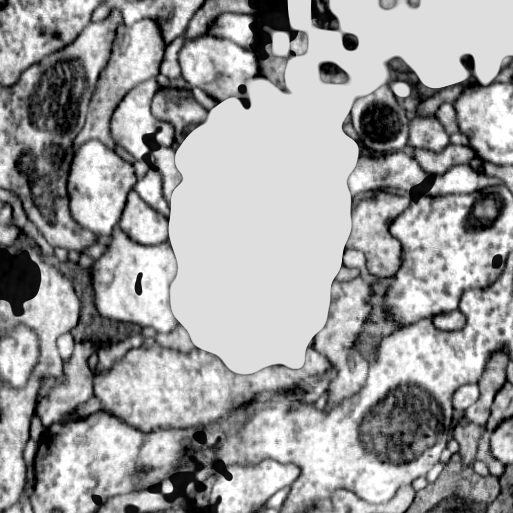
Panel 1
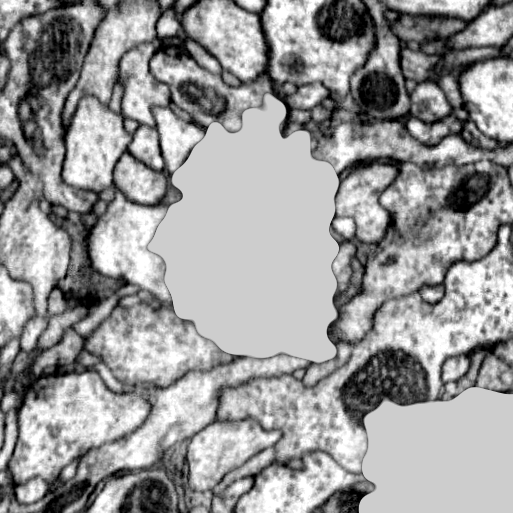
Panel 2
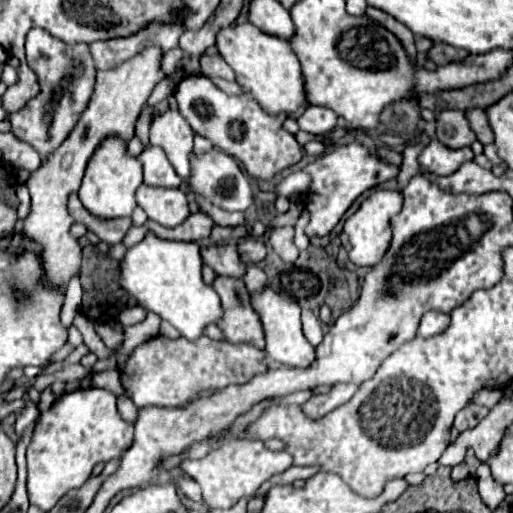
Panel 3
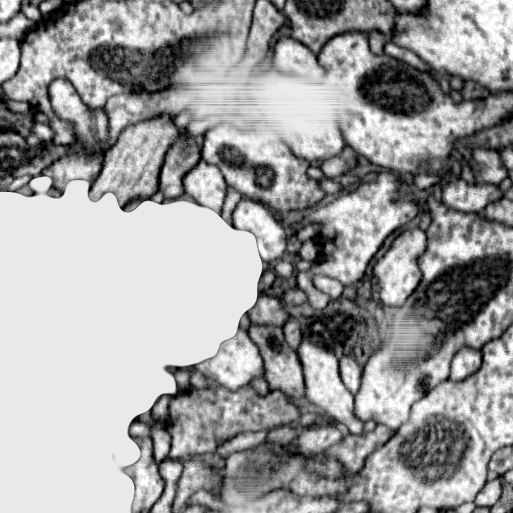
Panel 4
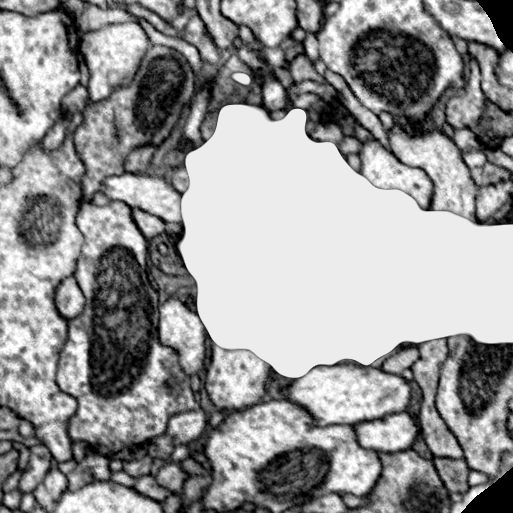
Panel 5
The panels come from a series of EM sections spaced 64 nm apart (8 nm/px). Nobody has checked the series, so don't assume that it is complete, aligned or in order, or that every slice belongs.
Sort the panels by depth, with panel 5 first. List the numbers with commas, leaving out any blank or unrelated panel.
5, 4, 3, 2, 1

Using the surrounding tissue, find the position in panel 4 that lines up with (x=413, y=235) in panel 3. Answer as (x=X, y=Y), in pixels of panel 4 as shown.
(x=443, y=272)

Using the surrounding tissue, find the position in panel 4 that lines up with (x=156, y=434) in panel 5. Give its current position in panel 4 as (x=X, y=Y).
(x=482, y=208)

